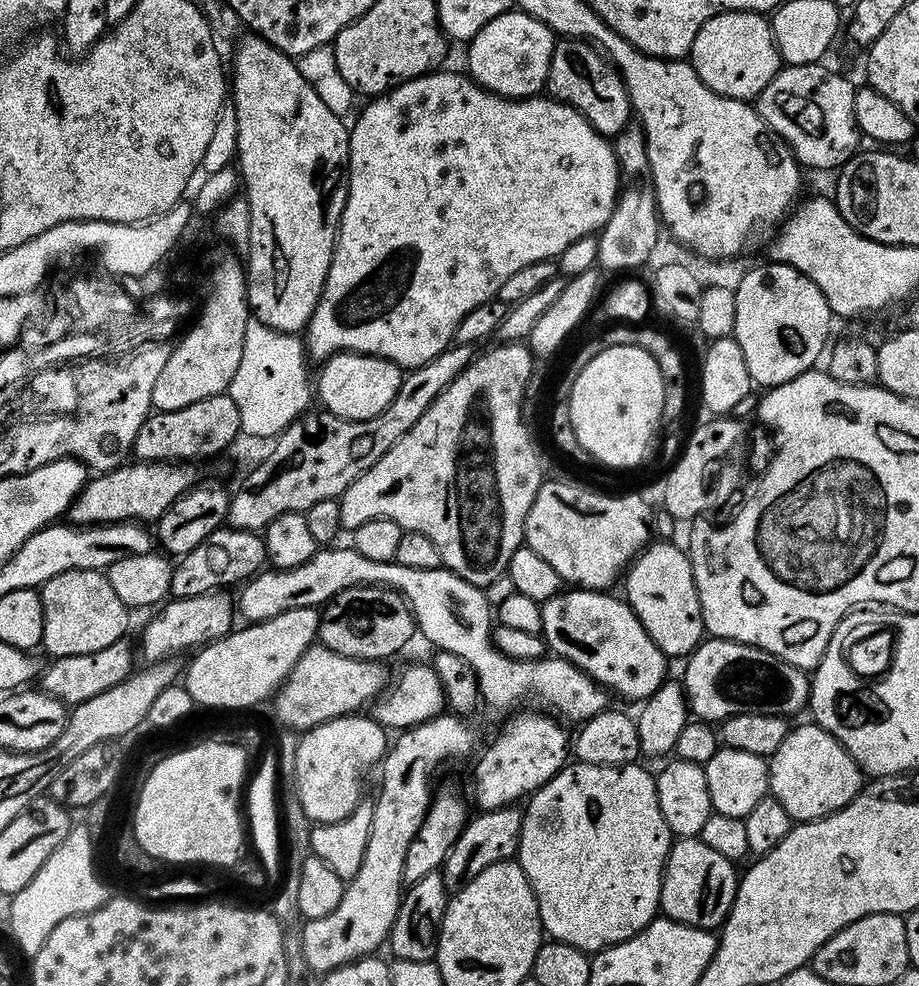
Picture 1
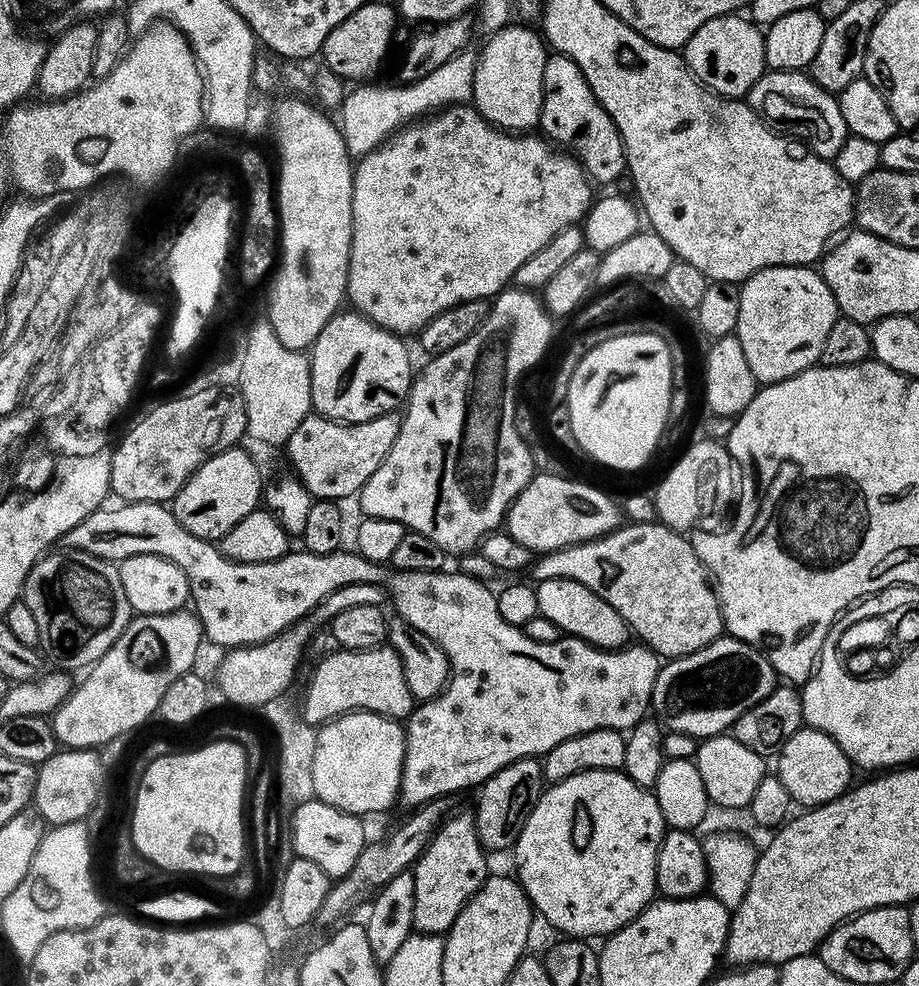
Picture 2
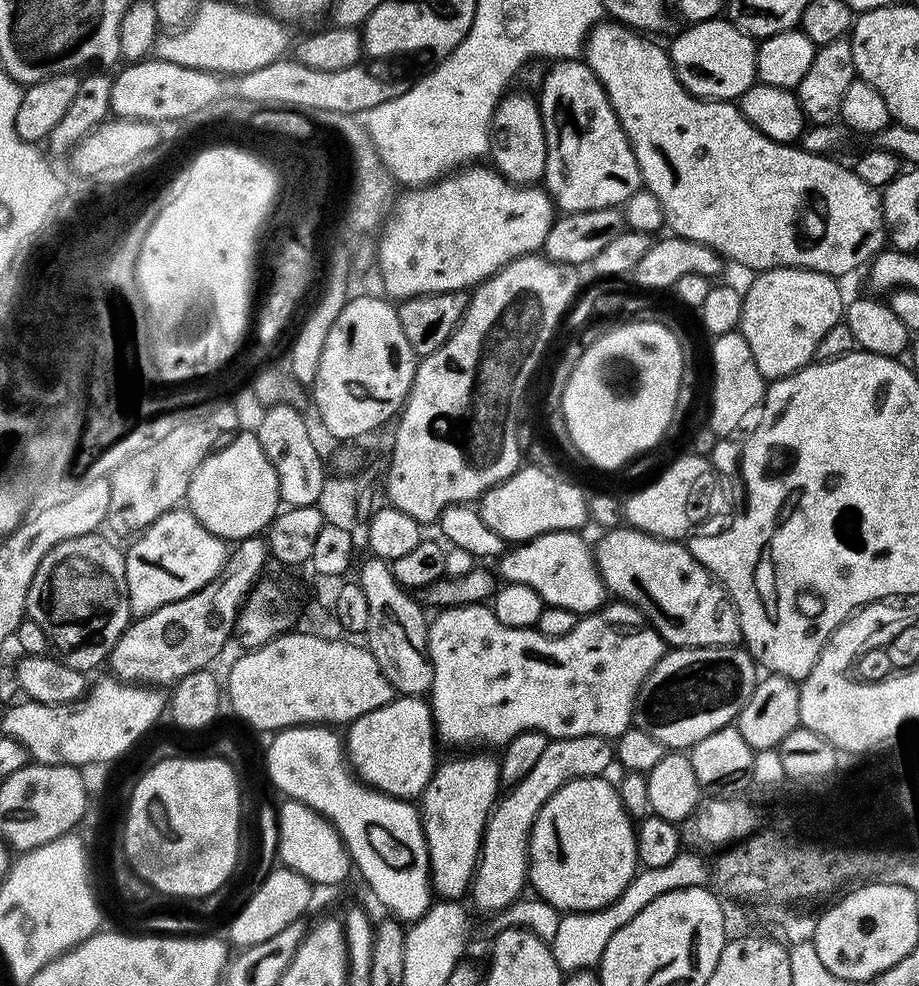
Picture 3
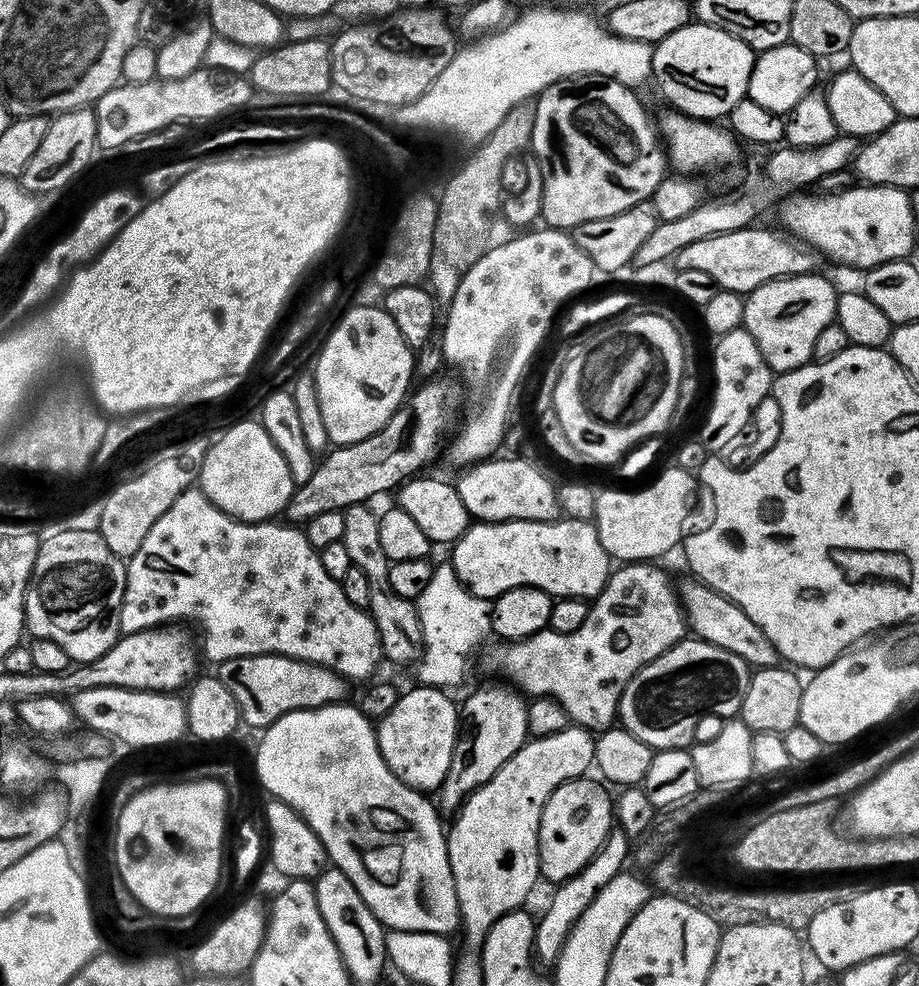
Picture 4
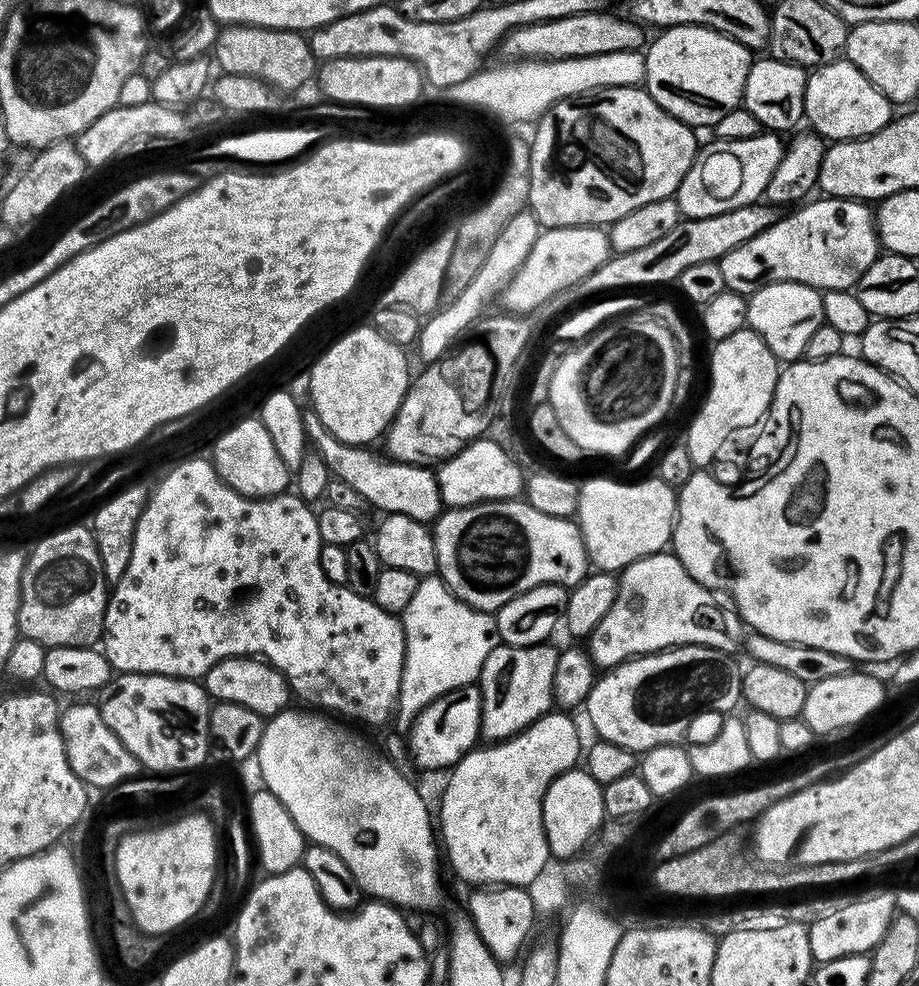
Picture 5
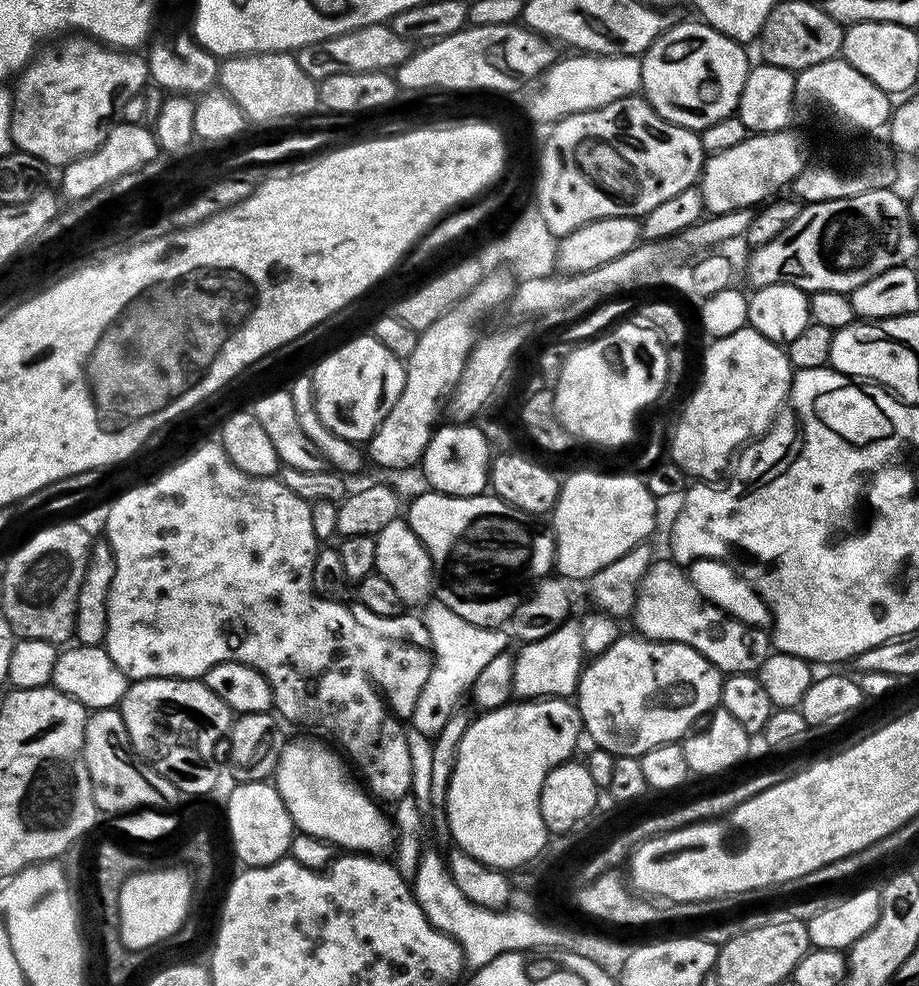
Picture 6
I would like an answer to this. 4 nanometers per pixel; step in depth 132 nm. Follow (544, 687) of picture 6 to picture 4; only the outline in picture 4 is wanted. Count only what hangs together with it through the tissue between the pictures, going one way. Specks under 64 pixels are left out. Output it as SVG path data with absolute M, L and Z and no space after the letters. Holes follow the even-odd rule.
M507 687L482 688L461 703L461 734L456 739L446 778L438 789L438 806L443 813L455 813L473 790L488 782L527 743L529 705L513 687Z

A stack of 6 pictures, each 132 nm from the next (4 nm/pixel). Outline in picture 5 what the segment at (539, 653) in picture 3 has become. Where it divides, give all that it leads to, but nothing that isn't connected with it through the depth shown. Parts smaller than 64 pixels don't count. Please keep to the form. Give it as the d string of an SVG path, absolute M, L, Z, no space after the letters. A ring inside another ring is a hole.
M671 551L643 556L641 560L636 560L623 569L618 579L620 589L612 596L610 610L606 610L602 622L598 622L598 626L586 640L586 651L597 669L616 668L638 656L650 656L653 652L679 648L686 644L699 644L702 648L717 650L728 650L731 646L732 634L724 621L723 610L712 601L713 593L705 585L698 583Z

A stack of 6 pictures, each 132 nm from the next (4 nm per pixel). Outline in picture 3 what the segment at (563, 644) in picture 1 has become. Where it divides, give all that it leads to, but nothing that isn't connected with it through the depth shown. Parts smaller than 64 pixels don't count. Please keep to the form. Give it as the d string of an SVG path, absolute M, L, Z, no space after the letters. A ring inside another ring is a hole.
M579 531L547 532L515 545L499 557L499 575L510 584L525 584L544 599L545 605L562 606L577 614L597 612L606 603L606 589L590 544L580 537Z

